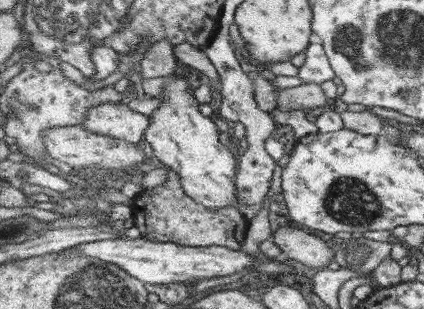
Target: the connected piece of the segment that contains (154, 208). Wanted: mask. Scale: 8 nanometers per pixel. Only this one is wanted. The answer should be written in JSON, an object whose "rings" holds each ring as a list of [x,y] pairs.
{"rings":[[[175,173],[173,179],[167,179],[161,186],[142,189],[133,198],[134,223],[141,237],[154,242],[173,242],[185,247],[225,246],[235,251],[245,251],[249,219],[237,207],[209,209],[197,203],[187,195],[181,175]]]}

